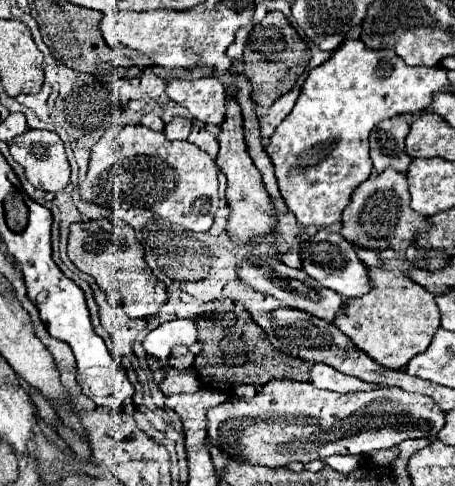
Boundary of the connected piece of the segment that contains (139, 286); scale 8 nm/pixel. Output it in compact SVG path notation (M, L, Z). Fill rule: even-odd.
M108 218L72 224L68 236L68 258L78 270L96 280L108 302L118 300L130 318L154 316L166 304L166 288L146 266L142 244L136 238L134 228L128 224L114 226Z

